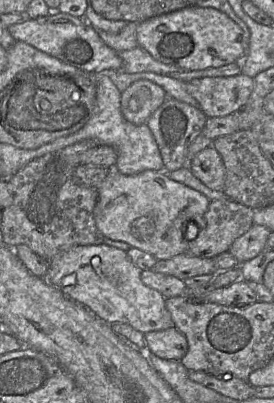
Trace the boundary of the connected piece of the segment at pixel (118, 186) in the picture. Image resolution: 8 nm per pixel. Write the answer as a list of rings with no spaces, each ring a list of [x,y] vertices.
[[[111,169],[98,188],[98,200],[94,208],[96,227],[107,238],[122,241],[131,247],[151,254],[156,260],[172,258],[187,252],[188,241],[183,237],[182,226],[208,210],[210,200],[200,192],[173,181],[164,171],[146,170],[135,175],[123,175]]]

